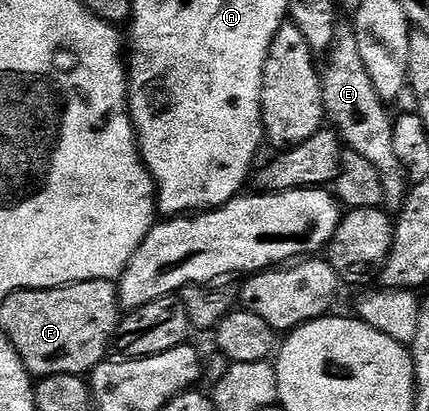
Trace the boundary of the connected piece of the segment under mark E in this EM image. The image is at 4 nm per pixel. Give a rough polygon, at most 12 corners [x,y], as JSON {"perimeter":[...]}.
{"perimeter":[[350,27],[322,65],[323,111],[402,209],[409,181],[393,116],[373,90]]}

